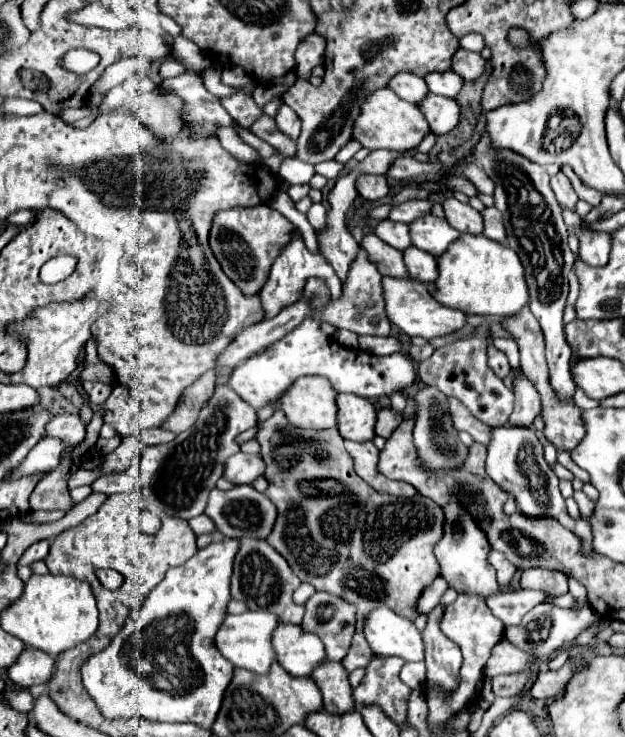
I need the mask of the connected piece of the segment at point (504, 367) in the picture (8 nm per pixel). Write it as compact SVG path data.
M489 345L489 349L487 349L487 359L489 359L489 367L497 373L497 377L505 379L505 377L511 373L511 367L509 367L509 363L507 363L505 353L501 353L501 351L495 349L493 345Z

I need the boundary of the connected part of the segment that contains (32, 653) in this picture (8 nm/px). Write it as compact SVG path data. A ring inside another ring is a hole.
M27 647L21 653L21 657L17 659L17 663L7 669L7 673L15 685L33 687L33 685L41 685L41 683L51 681L55 669L57 669L55 657L51 657L39 649Z

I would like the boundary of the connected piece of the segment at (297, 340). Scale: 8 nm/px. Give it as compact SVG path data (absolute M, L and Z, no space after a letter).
M305 319L283 339L265 347L255 357L249 357L243 365L233 369L227 381L229 387L237 391L237 395L243 397L253 409L261 409L267 405L277 405L283 397L283 391L287 391L301 375L323 375L339 393L355 393L365 399L389 397L395 391L403 391L415 383L417 365L407 353L393 353L383 357L359 349L345 349L335 339L327 337L321 329L307 329L309 325L321 323L315 319Z

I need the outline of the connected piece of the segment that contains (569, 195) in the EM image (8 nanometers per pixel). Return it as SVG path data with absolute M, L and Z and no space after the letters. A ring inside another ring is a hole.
M561 171L551 177L551 187L553 187L553 191L555 191L555 197L557 197L559 205L565 205L565 207L569 207L569 209L575 209L575 203L577 203L579 197L577 197L577 193L575 193L571 181L569 181Z

